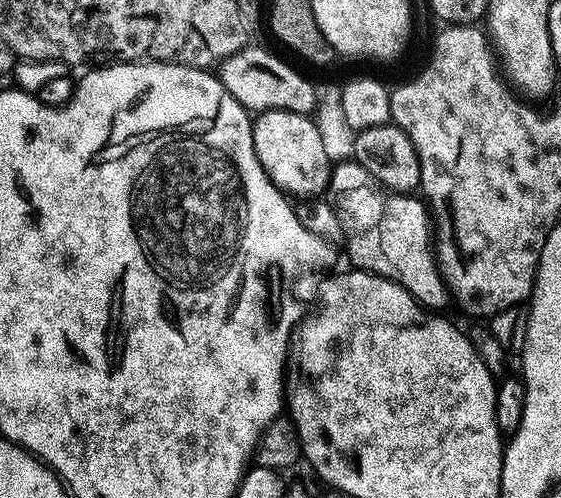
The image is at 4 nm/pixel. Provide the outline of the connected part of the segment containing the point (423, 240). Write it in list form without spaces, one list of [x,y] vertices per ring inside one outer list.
[[[347,158],[341,164],[332,164],[332,174],[328,178],[327,199],[335,208],[344,225],[348,256],[355,267],[362,272],[374,272],[396,284],[401,284],[411,296],[429,310],[444,310],[450,293],[438,267],[437,249],[434,247],[434,220],[430,209],[419,195],[406,192],[391,192],[385,184],[380,184],[374,174],[367,172],[355,159]]]

